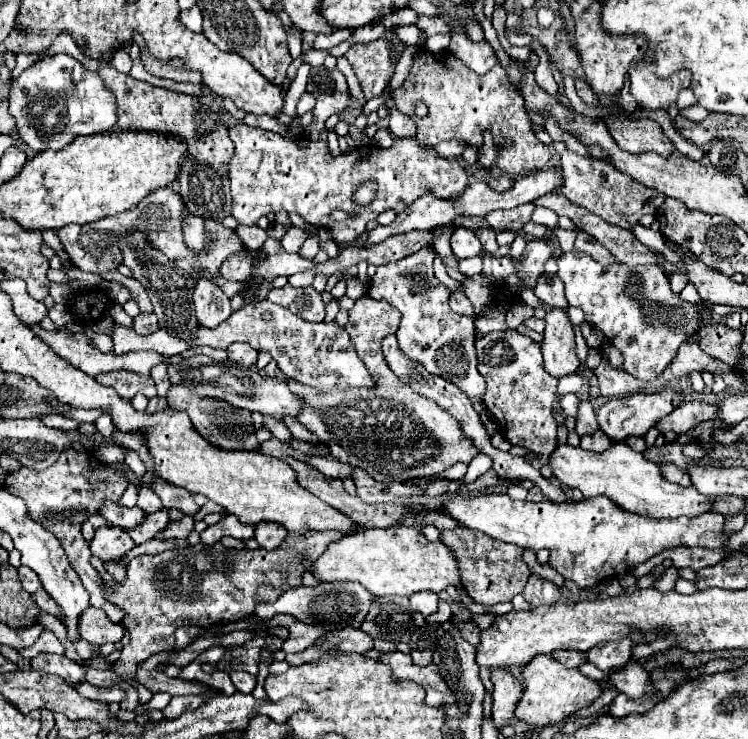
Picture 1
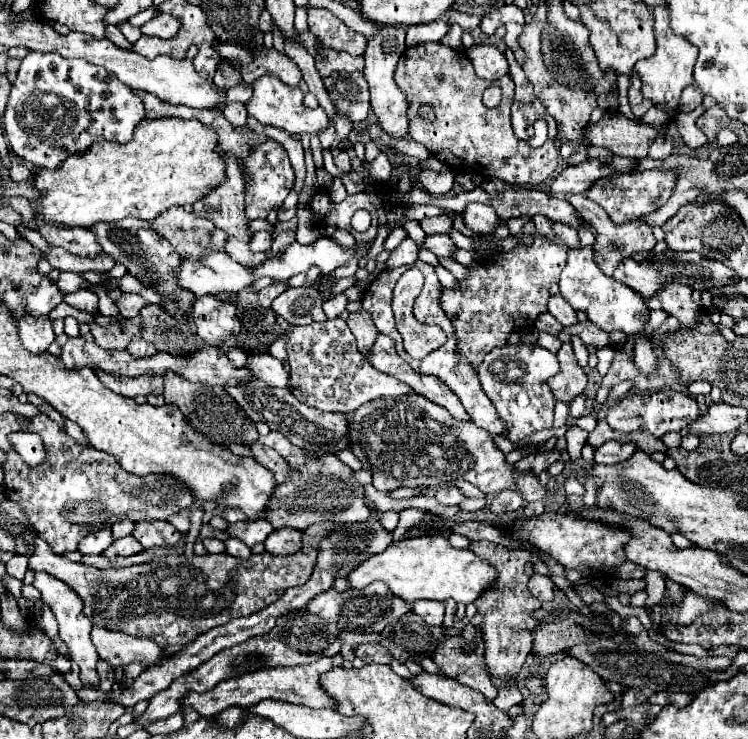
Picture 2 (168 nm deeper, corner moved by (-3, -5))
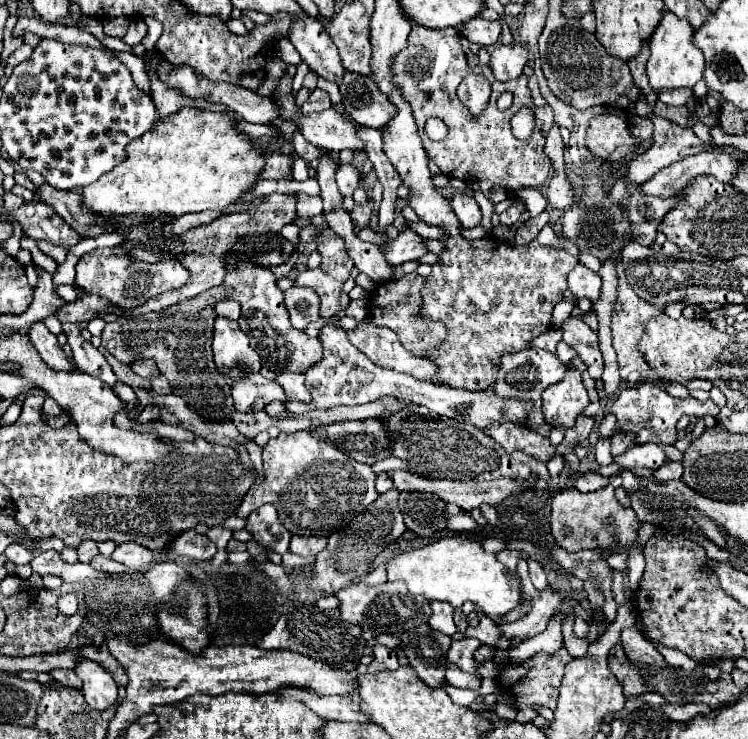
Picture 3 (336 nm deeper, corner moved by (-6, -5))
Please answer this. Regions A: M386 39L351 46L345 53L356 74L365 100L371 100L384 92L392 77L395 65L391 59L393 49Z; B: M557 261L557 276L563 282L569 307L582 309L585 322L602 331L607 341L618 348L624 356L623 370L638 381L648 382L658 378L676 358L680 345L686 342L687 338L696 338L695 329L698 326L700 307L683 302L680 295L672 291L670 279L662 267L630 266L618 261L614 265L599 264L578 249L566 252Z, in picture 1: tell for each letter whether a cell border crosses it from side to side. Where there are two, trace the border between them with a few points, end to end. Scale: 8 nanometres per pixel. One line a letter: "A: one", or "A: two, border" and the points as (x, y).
A: one
B: one

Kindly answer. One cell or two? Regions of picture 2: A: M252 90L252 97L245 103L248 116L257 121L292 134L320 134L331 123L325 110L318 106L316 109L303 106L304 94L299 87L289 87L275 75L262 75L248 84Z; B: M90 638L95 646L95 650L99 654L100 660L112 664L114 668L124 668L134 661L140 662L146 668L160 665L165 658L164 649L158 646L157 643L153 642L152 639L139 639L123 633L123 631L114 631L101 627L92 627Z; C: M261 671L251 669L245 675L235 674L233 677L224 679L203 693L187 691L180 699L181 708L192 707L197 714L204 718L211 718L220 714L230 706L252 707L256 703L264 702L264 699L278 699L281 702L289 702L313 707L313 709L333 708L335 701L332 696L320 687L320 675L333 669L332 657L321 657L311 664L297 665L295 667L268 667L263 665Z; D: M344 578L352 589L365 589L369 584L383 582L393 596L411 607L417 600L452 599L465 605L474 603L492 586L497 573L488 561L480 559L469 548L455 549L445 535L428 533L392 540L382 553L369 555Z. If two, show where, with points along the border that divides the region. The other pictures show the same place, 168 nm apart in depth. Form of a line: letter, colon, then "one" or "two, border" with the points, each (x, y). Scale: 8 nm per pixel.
A: one
B: one
C: one
D: one

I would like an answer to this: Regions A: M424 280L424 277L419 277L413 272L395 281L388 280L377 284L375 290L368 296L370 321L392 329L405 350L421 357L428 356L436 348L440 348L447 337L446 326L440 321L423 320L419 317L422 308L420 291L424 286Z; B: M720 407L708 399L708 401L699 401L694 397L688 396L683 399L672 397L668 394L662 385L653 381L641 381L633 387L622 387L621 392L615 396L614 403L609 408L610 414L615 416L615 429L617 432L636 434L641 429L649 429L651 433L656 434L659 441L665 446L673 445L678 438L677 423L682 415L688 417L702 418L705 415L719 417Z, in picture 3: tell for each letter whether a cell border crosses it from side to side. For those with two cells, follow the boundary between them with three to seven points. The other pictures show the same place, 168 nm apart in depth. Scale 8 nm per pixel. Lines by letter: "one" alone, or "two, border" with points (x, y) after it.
A: one
B: one

